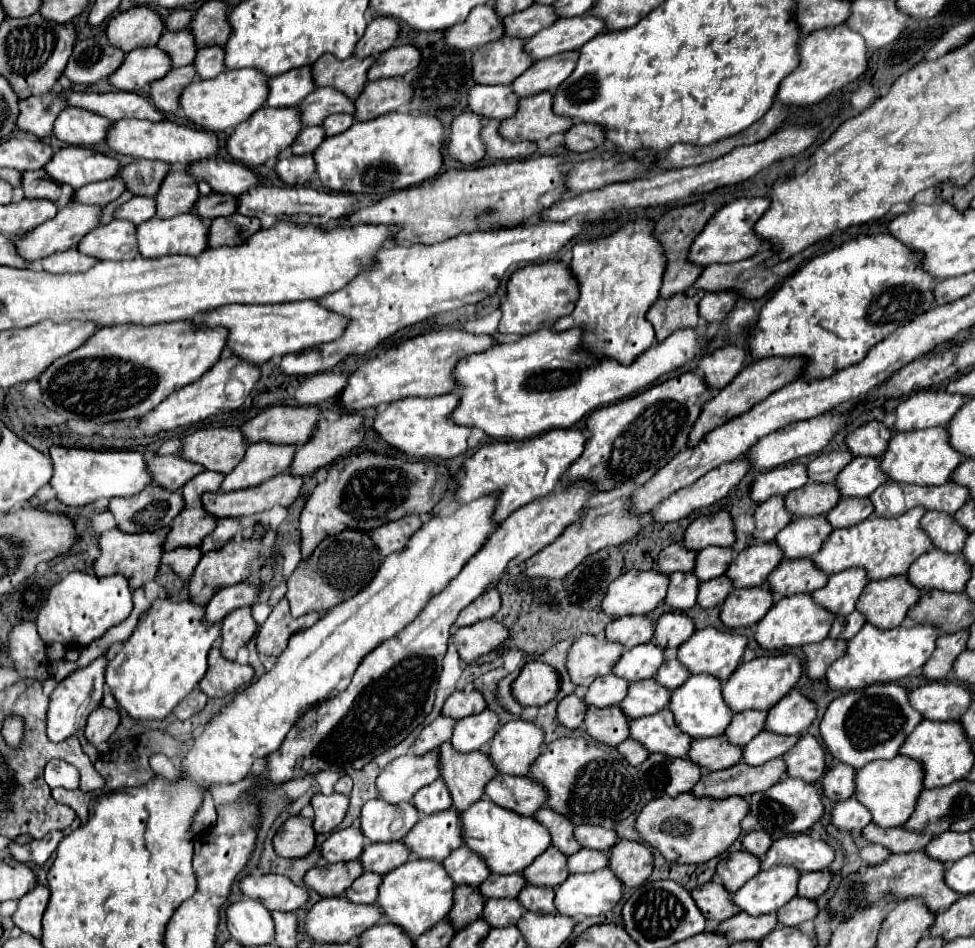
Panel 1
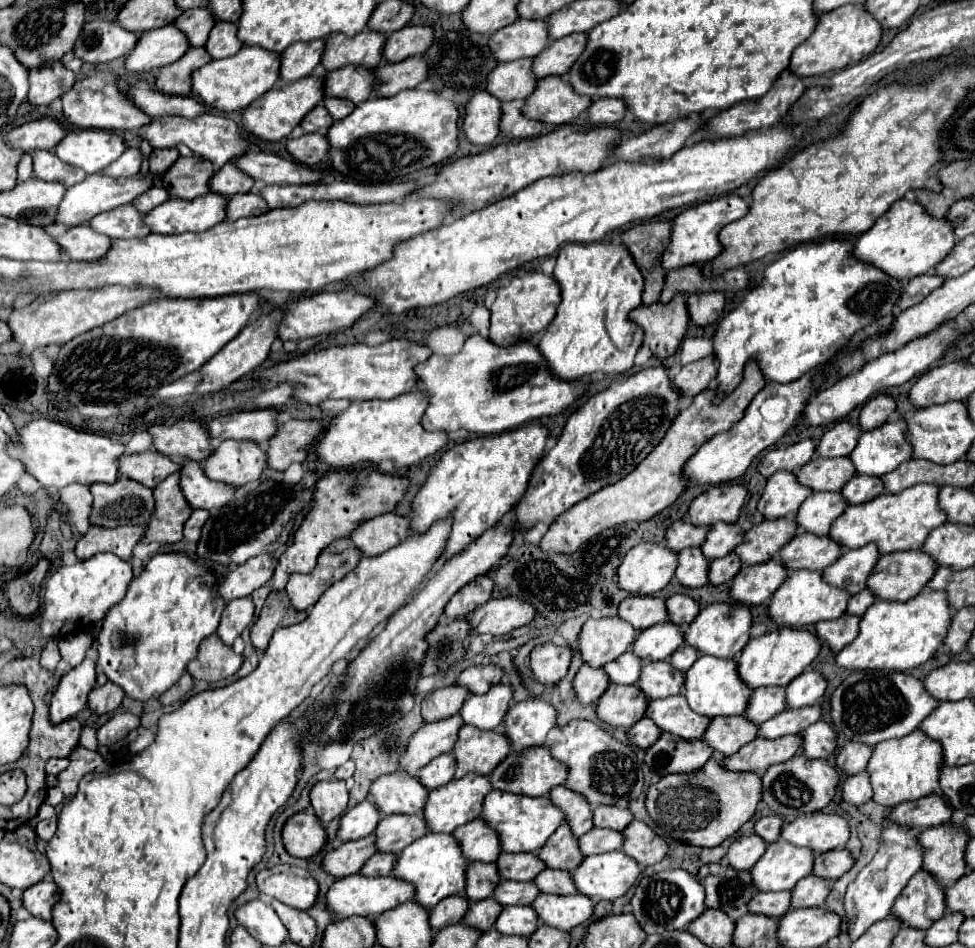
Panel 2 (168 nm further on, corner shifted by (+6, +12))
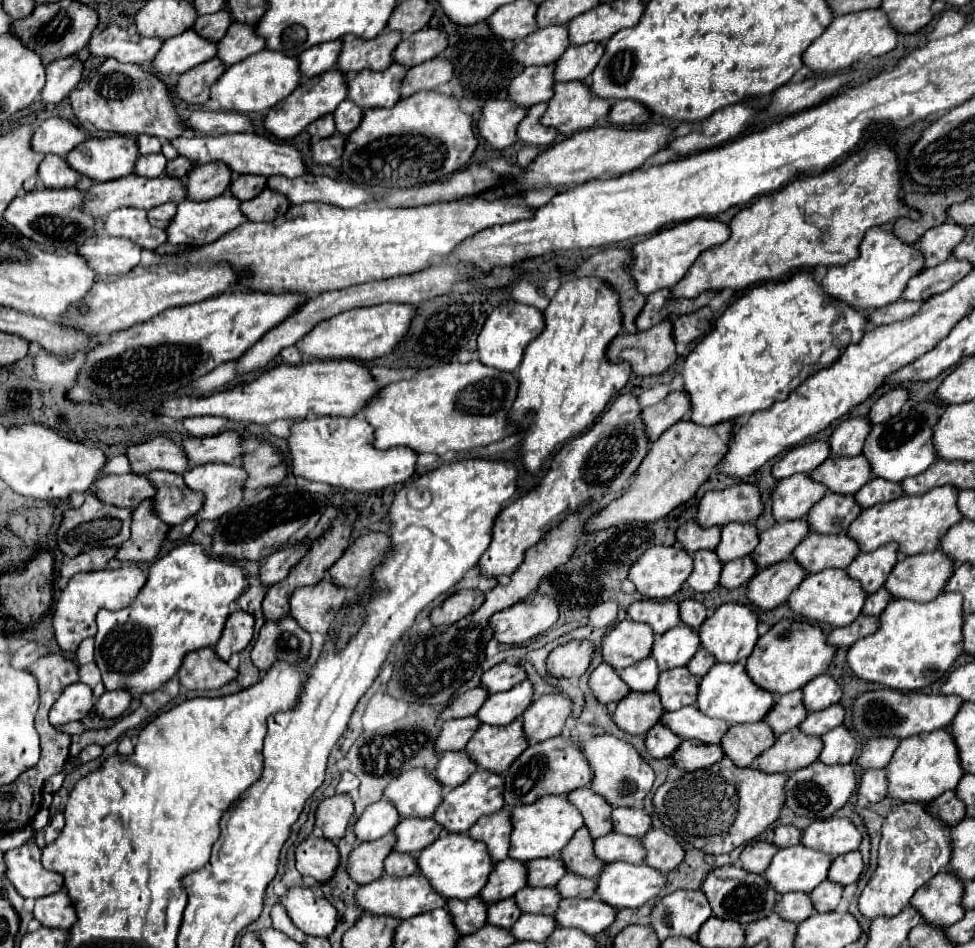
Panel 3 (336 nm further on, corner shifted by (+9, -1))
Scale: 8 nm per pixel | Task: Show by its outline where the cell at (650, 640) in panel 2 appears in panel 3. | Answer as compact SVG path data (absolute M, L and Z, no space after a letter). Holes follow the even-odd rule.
M678 624L662 636L656 636L652 656L656 658L658 666L662 666L662 670L670 670L676 666L686 666L698 648L698 632L686 624Z

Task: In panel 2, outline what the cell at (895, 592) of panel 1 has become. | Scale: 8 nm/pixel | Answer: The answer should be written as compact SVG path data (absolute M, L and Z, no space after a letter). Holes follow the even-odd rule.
M923 551L881 555L875 569L867 577L867 589L875 595L875 599L905 603L921 593L935 569L935 561ZM891 561L899 561L897 575L889 573Z

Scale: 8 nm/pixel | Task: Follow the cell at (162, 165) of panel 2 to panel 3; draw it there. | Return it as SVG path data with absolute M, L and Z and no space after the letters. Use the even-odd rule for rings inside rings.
M178 156L176 160L170 160L170 162L168 162L168 166L166 166L166 174L176 176L176 178L184 178L184 176L192 170L192 166L194 166L192 160Z

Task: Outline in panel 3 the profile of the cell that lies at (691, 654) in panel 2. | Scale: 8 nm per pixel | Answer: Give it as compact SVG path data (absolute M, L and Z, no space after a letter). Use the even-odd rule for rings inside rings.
M700 648L700 650L696 652L696 656L688 662L688 670L690 670L694 676L702 678L714 664L716 664L716 658L714 658L708 650Z

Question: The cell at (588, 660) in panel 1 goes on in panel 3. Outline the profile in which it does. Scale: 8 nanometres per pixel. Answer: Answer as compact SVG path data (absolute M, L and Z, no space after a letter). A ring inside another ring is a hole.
M626 618L604 636L600 652L604 656L604 662L614 666L616 670L622 670L650 656L652 644L654 644L652 628L644 622L634 622Z

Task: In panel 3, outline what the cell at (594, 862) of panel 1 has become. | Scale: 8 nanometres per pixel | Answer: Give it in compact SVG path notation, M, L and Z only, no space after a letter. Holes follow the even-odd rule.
M610 832L602 838L596 838L594 848L596 856L608 864L616 860L640 864L646 858L646 848L642 846L642 840L638 840L636 836L624 836L620 832Z

